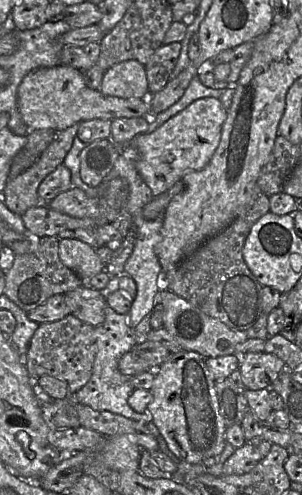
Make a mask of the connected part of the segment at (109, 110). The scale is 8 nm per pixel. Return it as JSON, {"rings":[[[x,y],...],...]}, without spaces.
{"rings":[[[66,65],[37,68],[26,74],[18,87],[17,104],[28,127],[26,136],[38,129],[63,131],[92,119],[148,118],[152,114],[149,99],[105,96],[86,85],[83,71]]]}

